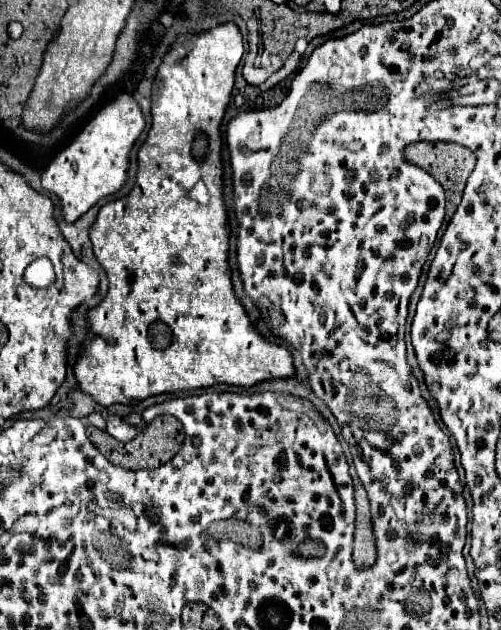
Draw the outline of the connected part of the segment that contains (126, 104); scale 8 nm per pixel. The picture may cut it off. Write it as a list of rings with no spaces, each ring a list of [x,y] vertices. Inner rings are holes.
[[[117,93],[117,97],[101,107],[79,135],[53,157],[41,173],[41,187],[59,199],[65,223],[75,223],[99,199],[117,193],[125,185],[131,147],[143,129],[145,117],[137,101],[129,93]]]

